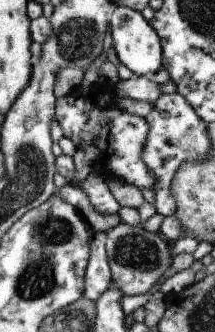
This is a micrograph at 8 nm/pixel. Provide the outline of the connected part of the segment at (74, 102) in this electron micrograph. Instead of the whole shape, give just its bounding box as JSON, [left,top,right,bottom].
[56,80,157,190]

